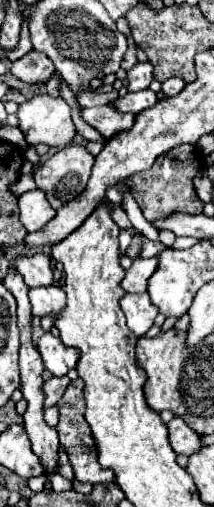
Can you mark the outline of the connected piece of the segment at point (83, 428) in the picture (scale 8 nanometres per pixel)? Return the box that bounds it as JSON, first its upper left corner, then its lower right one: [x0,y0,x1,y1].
[56,378,114,484]

